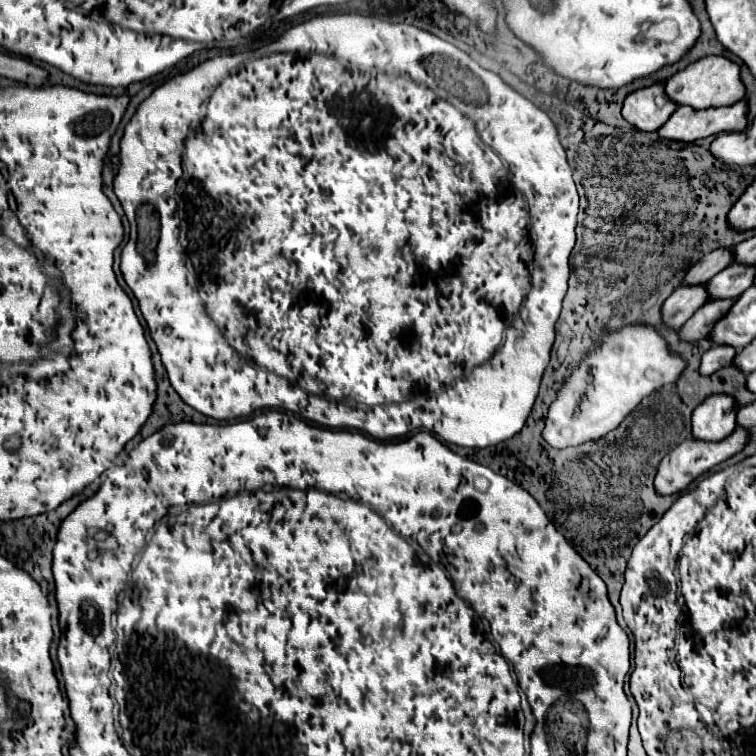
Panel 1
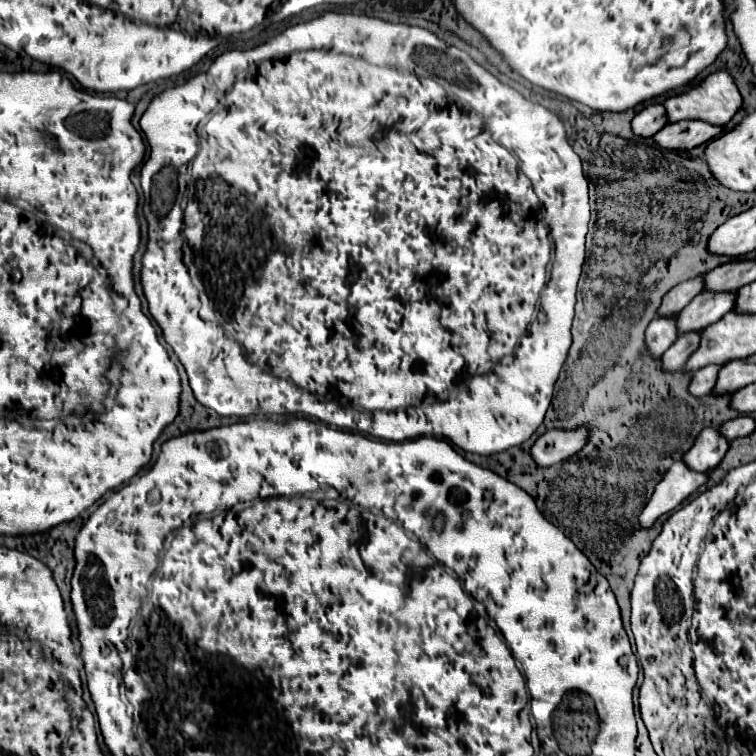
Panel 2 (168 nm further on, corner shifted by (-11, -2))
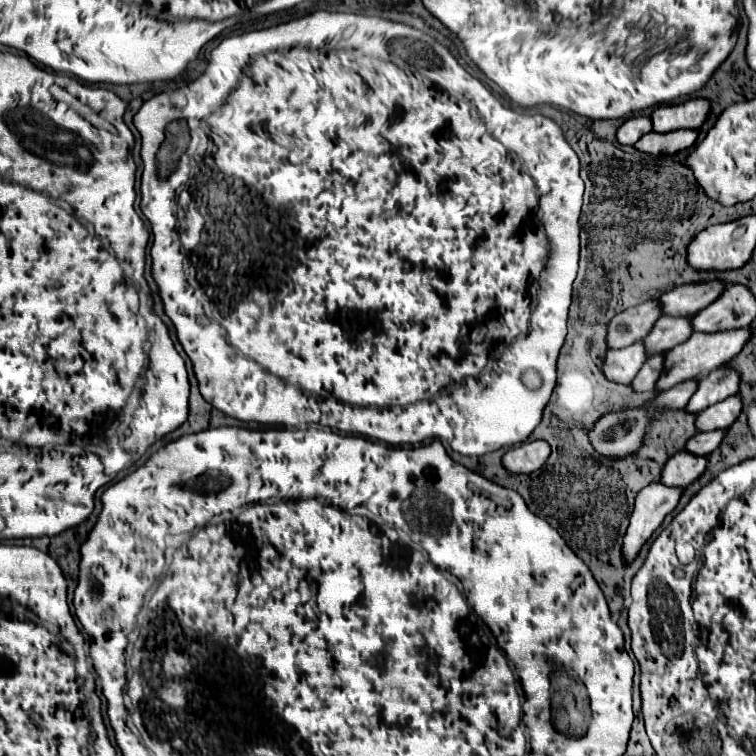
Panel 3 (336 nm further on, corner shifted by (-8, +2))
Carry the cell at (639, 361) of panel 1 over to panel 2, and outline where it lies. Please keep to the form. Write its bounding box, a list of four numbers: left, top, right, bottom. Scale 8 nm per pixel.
[530,425,590,467]

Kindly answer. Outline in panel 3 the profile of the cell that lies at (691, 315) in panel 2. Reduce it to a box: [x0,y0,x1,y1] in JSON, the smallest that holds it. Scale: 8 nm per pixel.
[643,317,693,357]

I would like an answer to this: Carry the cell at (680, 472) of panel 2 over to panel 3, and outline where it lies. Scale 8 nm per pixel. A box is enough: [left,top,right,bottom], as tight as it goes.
[623,481,681,563]

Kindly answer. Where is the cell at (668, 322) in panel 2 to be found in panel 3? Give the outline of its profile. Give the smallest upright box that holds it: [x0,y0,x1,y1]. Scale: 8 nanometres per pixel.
[603,343,647,385]

